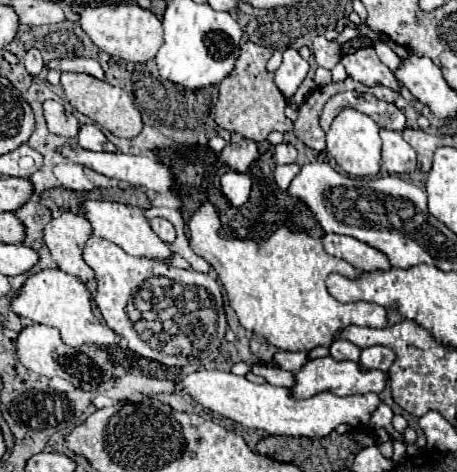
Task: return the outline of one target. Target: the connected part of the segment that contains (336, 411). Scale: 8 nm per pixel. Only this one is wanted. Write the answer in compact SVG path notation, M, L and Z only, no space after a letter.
M198 370L180 380L176 386L182 388L190 398L194 398L200 406L222 414L246 428L264 430L268 434L284 434L284 436L310 436L322 438L330 434L340 422L350 426L368 424L370 414L378 408L378 394L362 394L362 396L334 396L330 392L320 392L306 400L290 398L288 388L278 388L272 384L252 384L244 376L236 376L224 370Z

